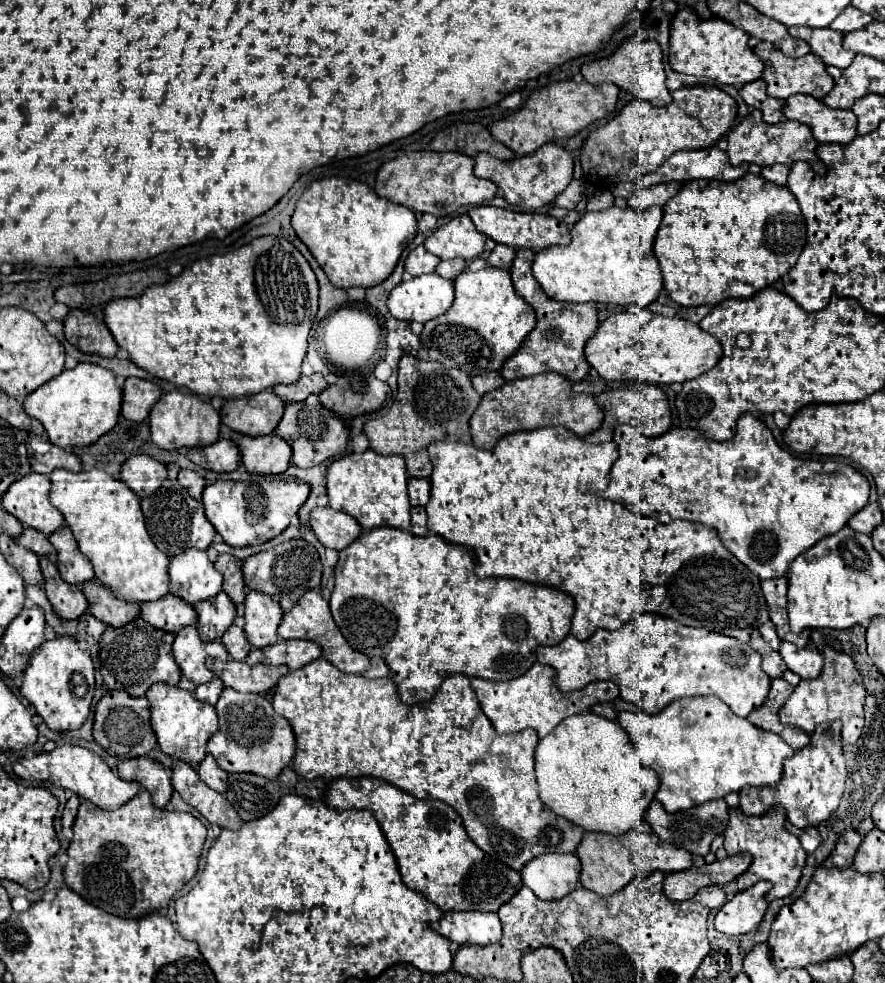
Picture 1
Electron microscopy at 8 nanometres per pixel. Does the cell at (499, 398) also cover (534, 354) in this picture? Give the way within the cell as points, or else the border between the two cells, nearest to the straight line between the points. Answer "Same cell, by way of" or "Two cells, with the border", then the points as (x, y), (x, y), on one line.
Two cells, with the border (505, 382), (525, 379), (526, 377), (533, 377), (547, 372), (560, 373), (560, 375), (564, 375), (564, 377), (567, 377), (572, 382)

